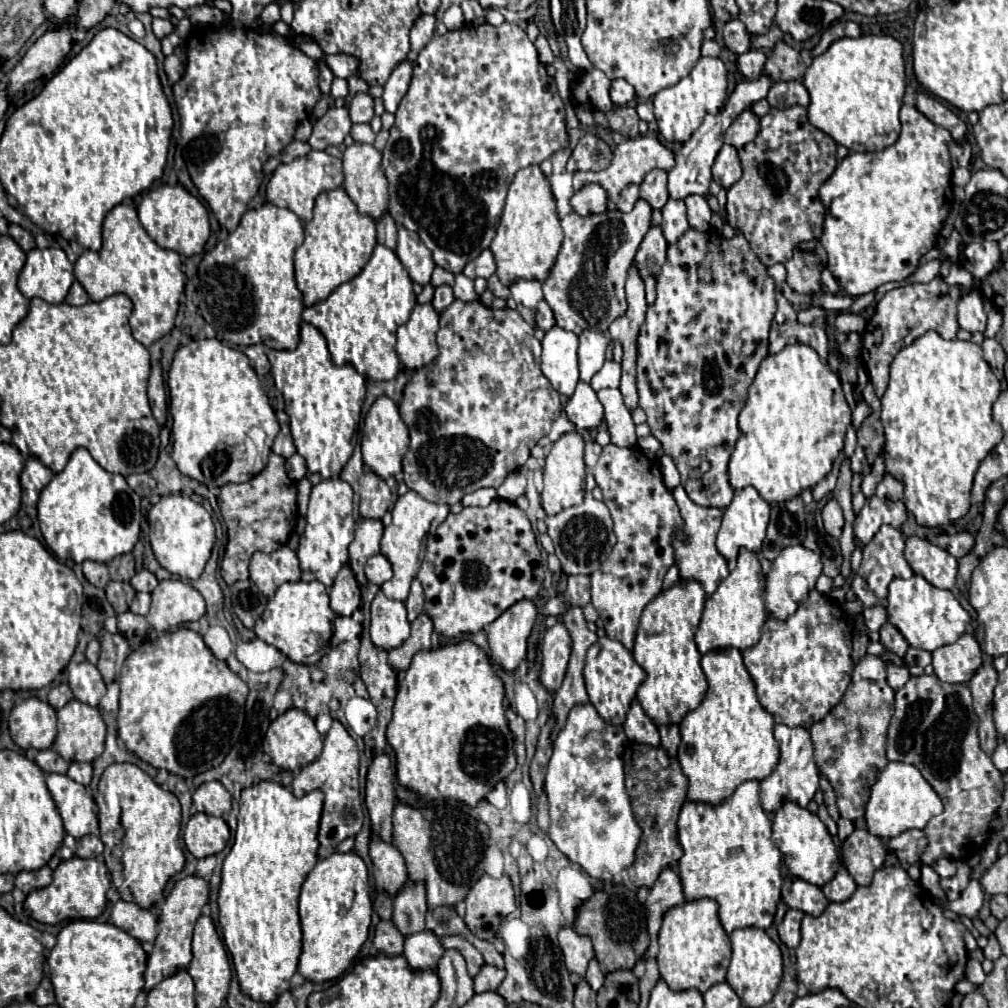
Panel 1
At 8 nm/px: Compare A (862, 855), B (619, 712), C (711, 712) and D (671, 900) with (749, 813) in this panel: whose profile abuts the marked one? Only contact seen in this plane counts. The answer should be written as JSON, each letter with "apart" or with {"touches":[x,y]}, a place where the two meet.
{"A":"apart","B":"apart","C":{"touches":[726,798]},"D":{"touches":[681,884]}}

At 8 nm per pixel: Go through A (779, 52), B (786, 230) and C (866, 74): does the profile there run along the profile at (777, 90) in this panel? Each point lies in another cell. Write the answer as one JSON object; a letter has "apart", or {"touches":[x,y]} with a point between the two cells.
{"A":{"touches":[786,80]},"B":{"touches":[789,106]},"C":{"touches":[807,91]}}

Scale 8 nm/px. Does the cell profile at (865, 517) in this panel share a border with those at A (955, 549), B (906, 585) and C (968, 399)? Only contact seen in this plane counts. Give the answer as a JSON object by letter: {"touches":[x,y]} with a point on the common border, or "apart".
{"A":"apart","B":"apart","C":{"touches":[902,489]}}

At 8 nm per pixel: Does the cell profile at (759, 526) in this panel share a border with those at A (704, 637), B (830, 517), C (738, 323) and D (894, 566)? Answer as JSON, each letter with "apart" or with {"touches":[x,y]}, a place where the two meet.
{"A":{"touches":[747,550]},"B":"apart","C":{"touches":[729,503]},"D":"apart"}

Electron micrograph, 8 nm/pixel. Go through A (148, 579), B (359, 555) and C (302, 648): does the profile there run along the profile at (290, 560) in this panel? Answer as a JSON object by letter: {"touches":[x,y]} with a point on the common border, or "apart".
{"A":"apart","B":"apart","C":{"touches":[281,584]}}

